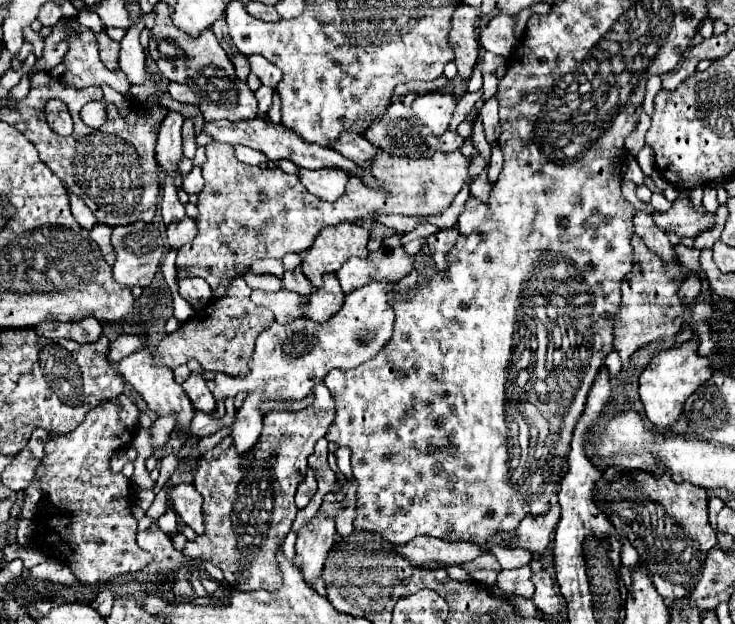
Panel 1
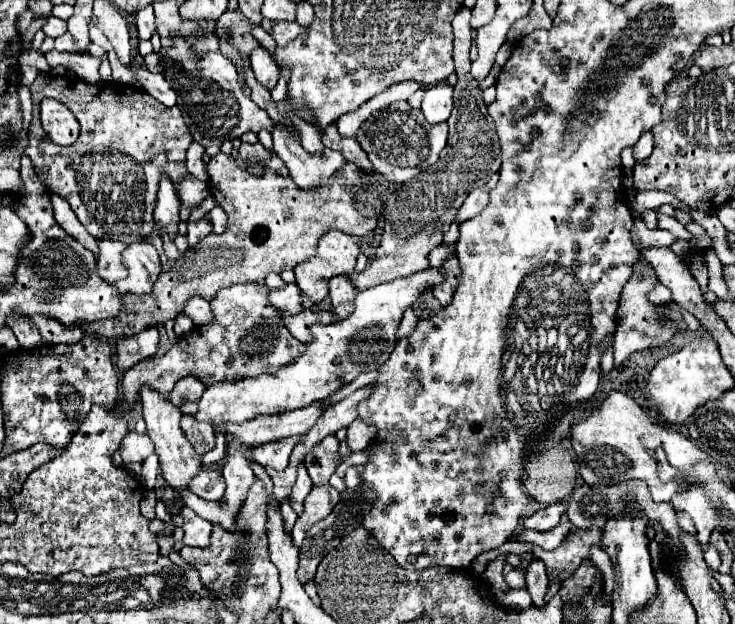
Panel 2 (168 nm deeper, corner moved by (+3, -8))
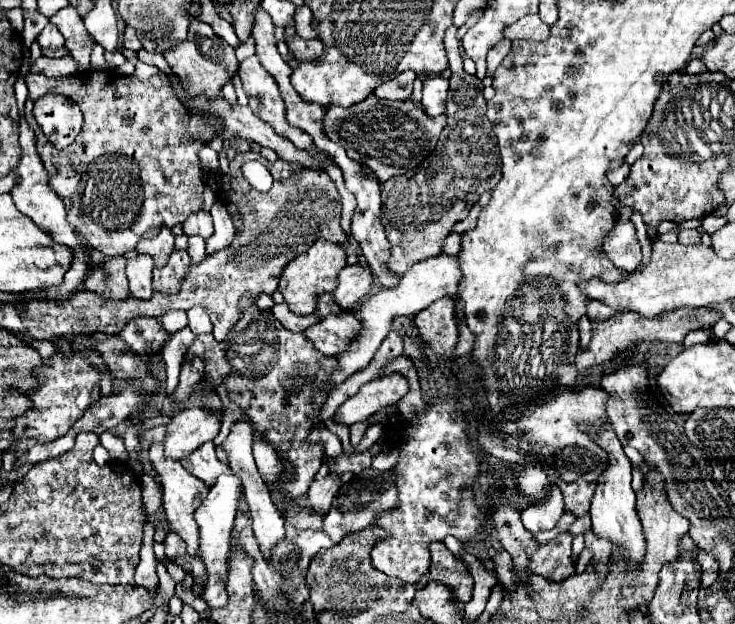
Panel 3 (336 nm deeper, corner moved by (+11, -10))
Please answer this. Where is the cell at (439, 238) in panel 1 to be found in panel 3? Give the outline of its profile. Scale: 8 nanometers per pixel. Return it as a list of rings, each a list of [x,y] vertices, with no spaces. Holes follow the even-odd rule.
[[[440,298],[432,302],[426,310],[414,316],[418,336],[422,342],[430,344],[436,356],[450,358],[454,354],[458,328],[454,320],[454,298]]]

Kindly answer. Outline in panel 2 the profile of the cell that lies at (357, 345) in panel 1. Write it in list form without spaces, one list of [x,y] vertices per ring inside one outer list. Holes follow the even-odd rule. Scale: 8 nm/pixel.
[[[428,268],[408,278],[398,278],[358,292],[354,298],[354,312],[342,322],[316,326],[312,340],[306,344],[306,352],[292,360],[292,364],[280,366],[276,372],[264,372],[254,378],[240,378],[234,382],[224,380],[206,386],[198,402],[196,418],[210,424],[240,424],[256,418],[258,414],[284,414],[296,408],[306,408],[316,400],[324,400],[340,386],[352,382],[358,374],[376,370],[394,350],[396,328],[404,310],[416,302],[420,292],[444,280],[436,270],[438,268]]]

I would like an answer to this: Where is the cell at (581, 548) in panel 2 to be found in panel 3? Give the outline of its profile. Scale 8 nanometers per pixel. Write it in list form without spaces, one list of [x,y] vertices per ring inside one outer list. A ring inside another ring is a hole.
[[[587,514],[583,517],[576,518],[576,520],[570,526],[568,531],[572,536],[576,536],[578,534],[586,533],[588,530],[591,530],[591,528],[592,528],[591,518],[590,515]]]

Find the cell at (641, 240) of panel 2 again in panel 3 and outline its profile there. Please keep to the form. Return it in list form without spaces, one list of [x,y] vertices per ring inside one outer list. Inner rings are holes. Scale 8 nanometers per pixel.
[[[618,220],[616,226],[604,238],[604,256],[624,272],[634,272],[640,260],[640,248],[634,224],[630,220]]]

